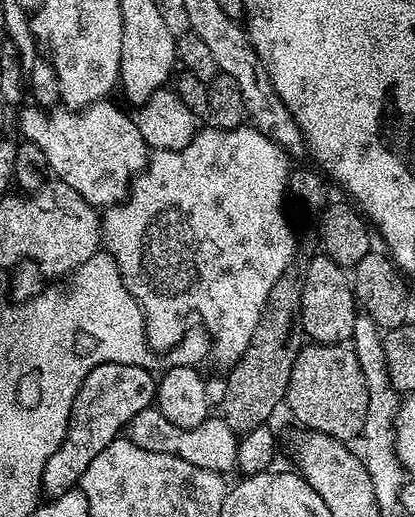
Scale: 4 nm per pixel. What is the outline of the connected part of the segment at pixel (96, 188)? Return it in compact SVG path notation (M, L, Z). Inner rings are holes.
M104 99L76 109L35 107L37 109L20 108L18 110L20 111L19 129L24 133L22 136L43 149L47 160L46 168L55 172L54 176L58 180L73 187L73 191L77 191L81 199L85 199L90 205L96 207L118 205L127 196L131 182L137 174L147 168L149 156L149 146L141 135L141 131L136 127L134 116L127 114L126 117L117 106L110 105L109 102L110 100Z

